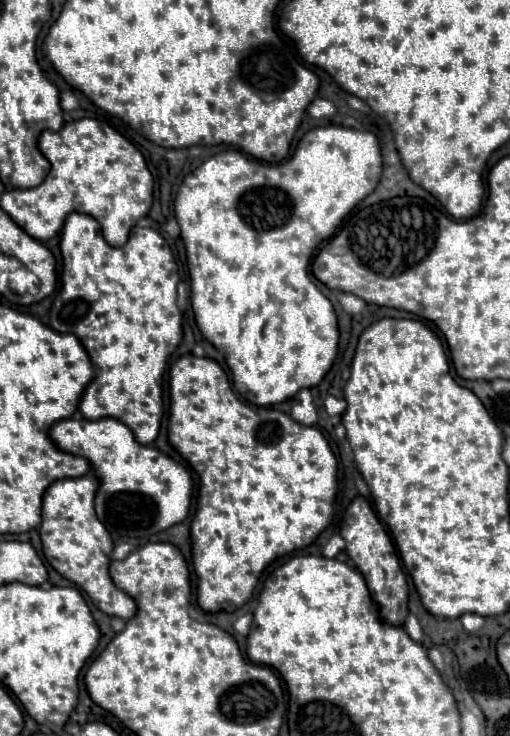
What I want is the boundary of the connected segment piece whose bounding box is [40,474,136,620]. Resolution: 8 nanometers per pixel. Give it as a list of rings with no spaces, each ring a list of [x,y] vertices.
[[[92,474],[92,480],[86,476],[58,480],[46,490],[42,498],[42,524],[40,524],[40,540],[44,546],[44,556],[48,564],[56,568],[64,578],[78,584],[90,596],[92,604],[100,612],[108,616],[118,616],[122,620],[130,620],[136,614],[136,604],[122,590],[116,590],[108,574],[112,538],[94,512],[96,488],[98,488],[98,478]]]

